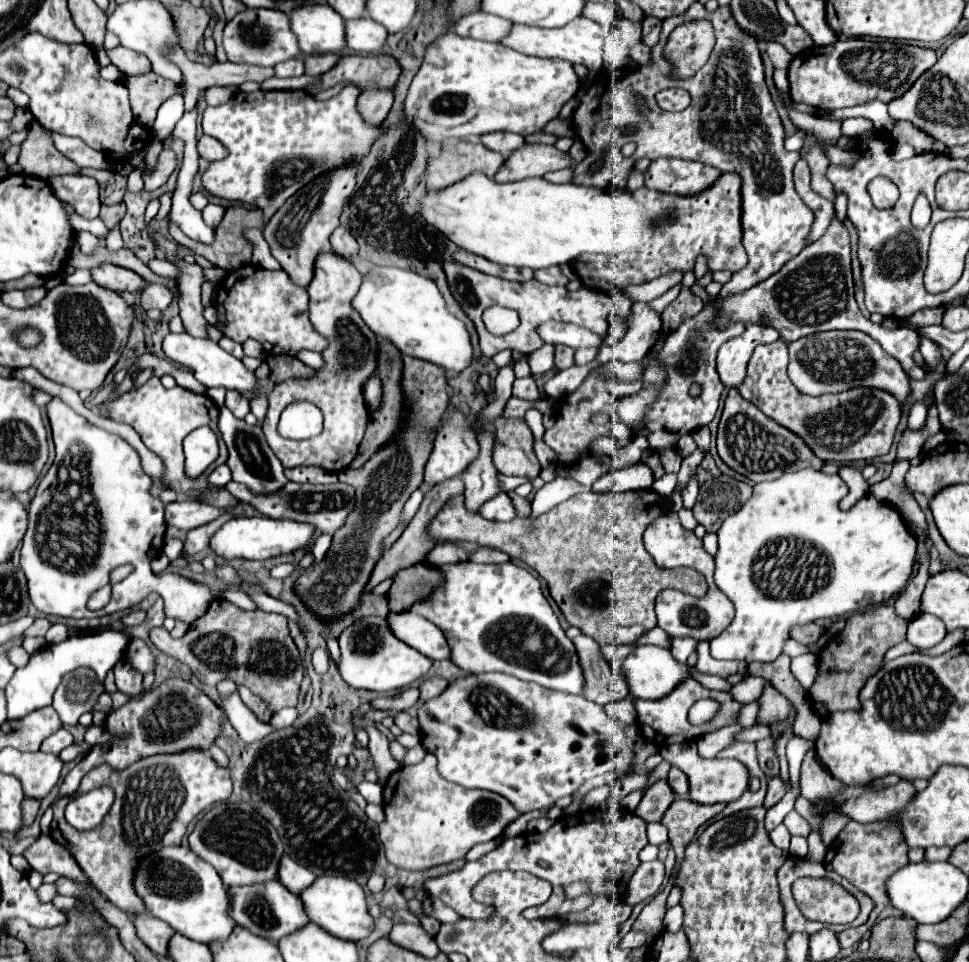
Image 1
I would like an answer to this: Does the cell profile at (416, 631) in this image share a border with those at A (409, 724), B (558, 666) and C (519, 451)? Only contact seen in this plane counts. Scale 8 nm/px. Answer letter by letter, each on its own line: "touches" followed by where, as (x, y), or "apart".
A: apart
B: touches (437, 626)
C: apart

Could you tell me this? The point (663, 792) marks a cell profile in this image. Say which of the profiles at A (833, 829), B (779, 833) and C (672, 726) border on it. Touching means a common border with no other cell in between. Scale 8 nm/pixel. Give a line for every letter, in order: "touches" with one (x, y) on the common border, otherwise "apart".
A: apart
B: apart
C: apart

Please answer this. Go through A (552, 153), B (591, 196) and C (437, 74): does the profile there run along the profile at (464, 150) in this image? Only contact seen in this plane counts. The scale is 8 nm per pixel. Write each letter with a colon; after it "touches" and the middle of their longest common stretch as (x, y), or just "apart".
A: touches (500, 168)
B: touches (462, 179)
C: touches (449, 141)

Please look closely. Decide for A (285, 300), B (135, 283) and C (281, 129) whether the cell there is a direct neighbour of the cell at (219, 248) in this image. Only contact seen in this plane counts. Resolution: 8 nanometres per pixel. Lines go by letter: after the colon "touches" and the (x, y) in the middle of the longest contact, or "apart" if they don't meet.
A: touches (238, 268)
B: apart
C: touches (255, 206)

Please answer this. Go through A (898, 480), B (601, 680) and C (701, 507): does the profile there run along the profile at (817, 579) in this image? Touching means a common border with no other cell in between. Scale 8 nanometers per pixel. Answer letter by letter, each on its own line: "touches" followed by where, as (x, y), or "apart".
A: touches (893, 506)
B: apart
C: touches (736, 510)

